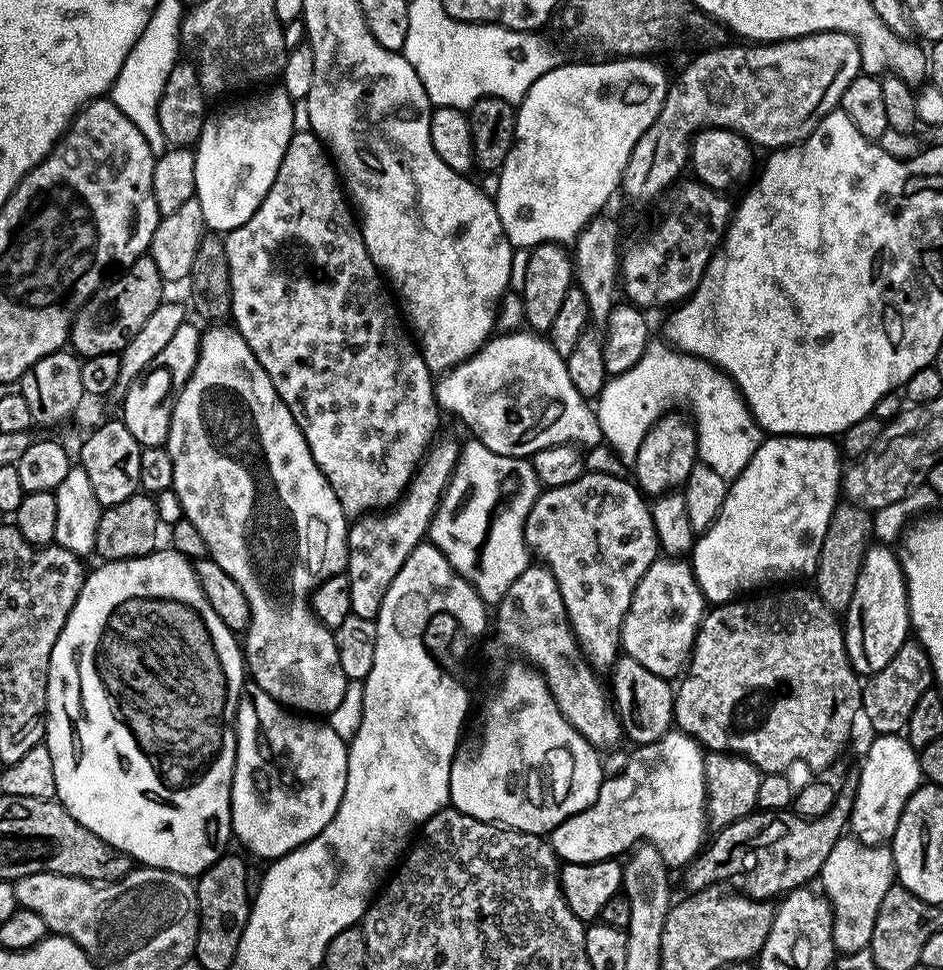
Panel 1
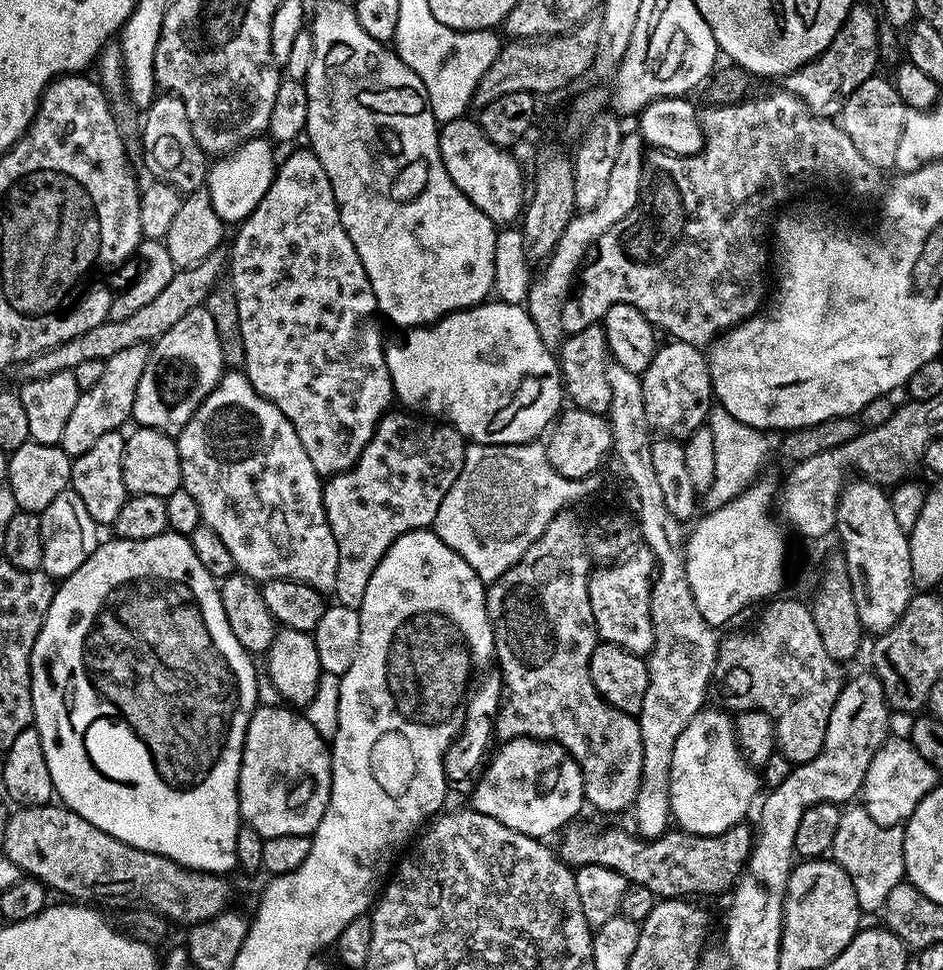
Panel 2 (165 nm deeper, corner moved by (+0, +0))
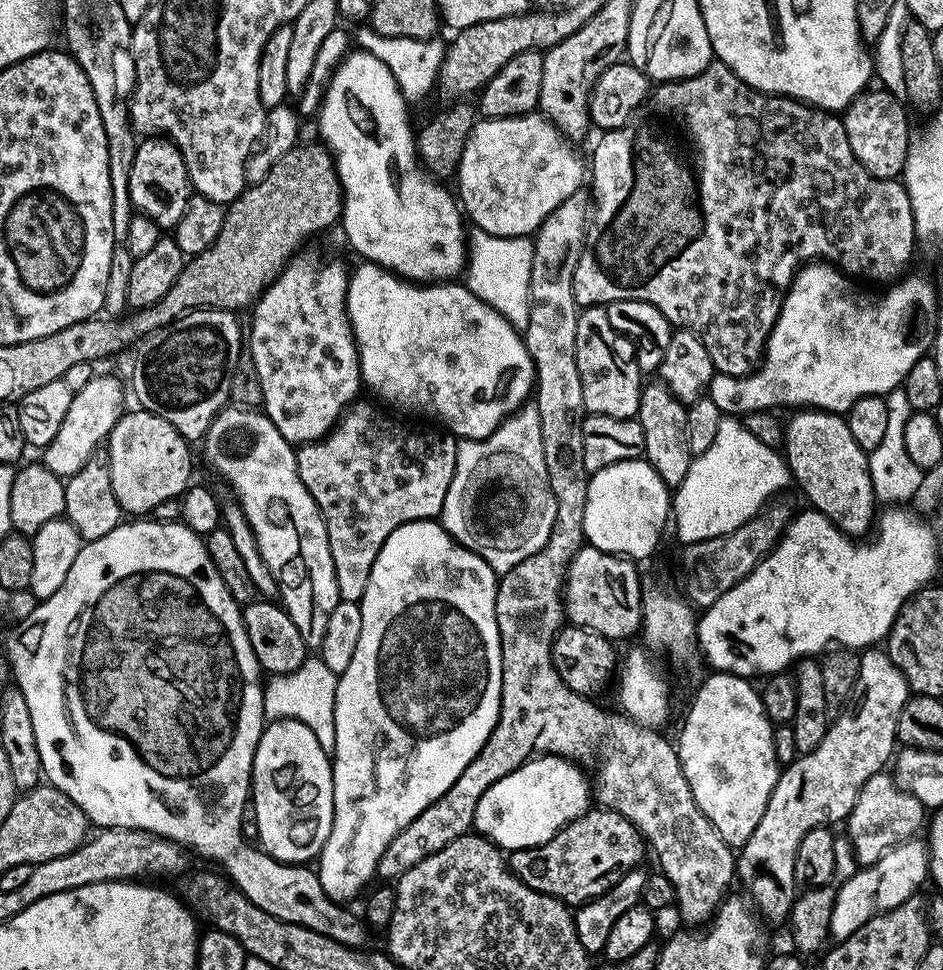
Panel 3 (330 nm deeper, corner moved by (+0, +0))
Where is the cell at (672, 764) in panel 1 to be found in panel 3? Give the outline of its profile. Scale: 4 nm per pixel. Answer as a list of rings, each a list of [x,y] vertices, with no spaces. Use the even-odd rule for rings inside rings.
[[[713,671],[711,675],[701,682],[684,716],[678,751],[686,782],[690,782],[690,790],[694,794],[694,802],[698,802],[702,814],[706,814],[724,841],[733,850],[739,850],[748,841],[750,834],[754,834],[754,826],[762,822],[766,802],[770,802],[770,794],[778,782],[782,765],[775,754],[774,725],[762,706],[759,691],[755,687],[752,689],[753,681],[735,676],[732,672]]]

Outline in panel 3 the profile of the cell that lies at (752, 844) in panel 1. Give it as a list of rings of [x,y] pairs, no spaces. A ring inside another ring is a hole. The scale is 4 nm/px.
[[[589,807],[577,820],[571,820],[550,842],[542,842],[533,848],[513,848],[507,853],[508,867],[526,886],[538,890],[547,896],[558,898],[569,906],[579,906],[585,900],[592,900],[604,892],[610,891],[620,877],[627,872],[635,872],[641,867],[646,853],[646,841],[633,824],[622,814],[609,808]]]

